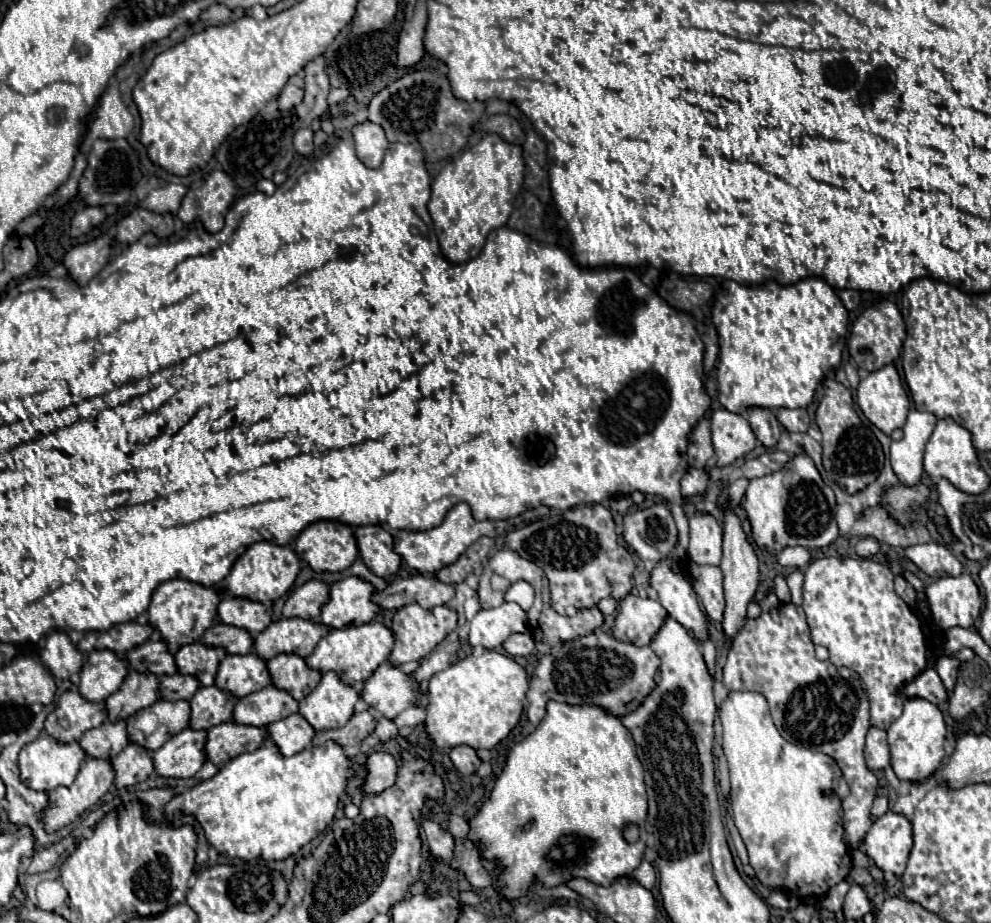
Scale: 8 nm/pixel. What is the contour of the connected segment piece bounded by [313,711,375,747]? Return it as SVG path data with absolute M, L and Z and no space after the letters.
M361 711L355 713L345 727L341 729L331 729L331 731L319 731L313 737L313 745L323 745L325 741L335 741L337 745L357 745L361 743L371 731L375 729L375 717L371 715L371 711Z

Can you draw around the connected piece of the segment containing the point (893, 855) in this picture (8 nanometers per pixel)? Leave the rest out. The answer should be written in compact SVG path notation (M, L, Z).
M885 813L867 831L867 843L863 841L863 847L879 869L901 877L913 847L911 823L903 815Z

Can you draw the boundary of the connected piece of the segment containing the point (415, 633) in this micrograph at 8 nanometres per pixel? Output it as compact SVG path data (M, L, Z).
M413 603L413 605L407 605L405 609L395 611L393 623L391 623L395 645L393 645L393 651L387 661L391 665L399 667L409 661L419 661L419 659L427 657L455 629L455 625L457 625L457 613L447 605L433 607L433 609L421 609L421 605Z

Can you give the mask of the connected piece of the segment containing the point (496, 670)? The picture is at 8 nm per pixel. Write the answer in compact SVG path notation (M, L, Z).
M489 649L481 655L469 655L429 679L423 705L427 713L427 737L441 749L457 745L493 749L517 725L527 689L529 683L525 669L509 655Z

